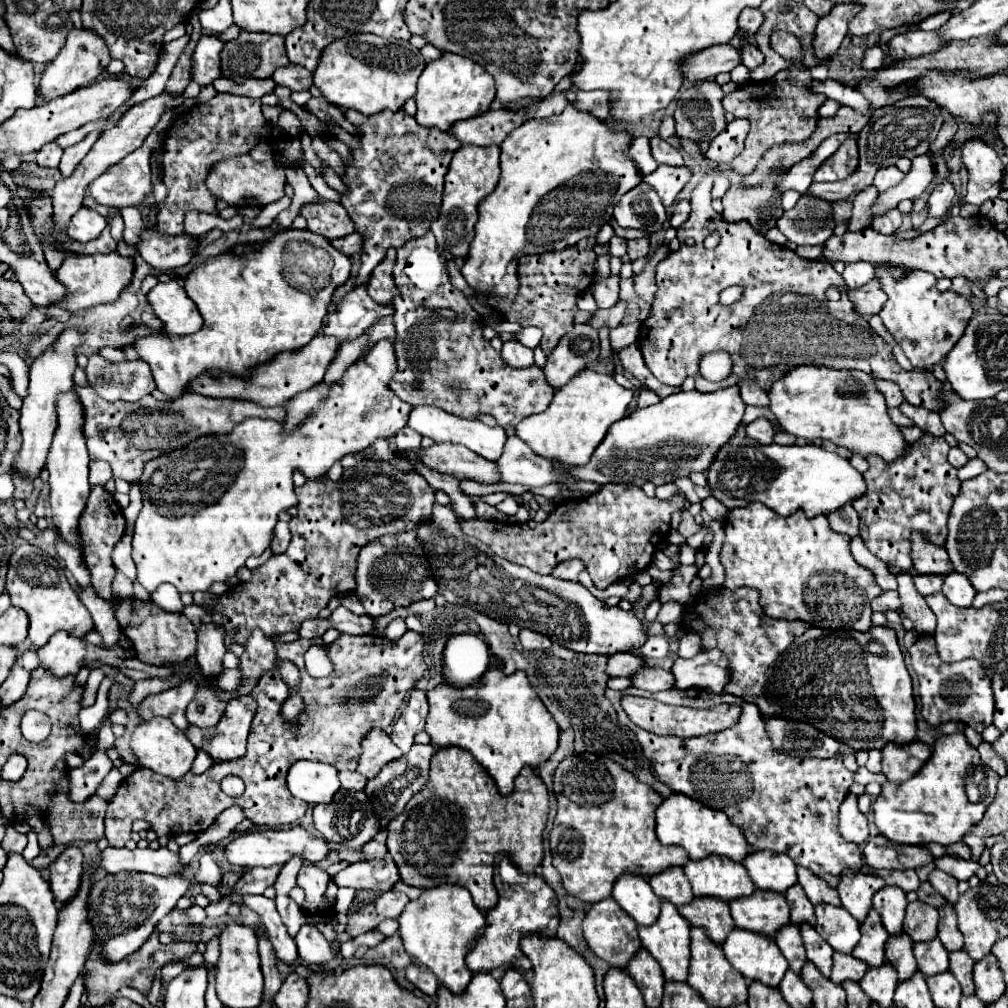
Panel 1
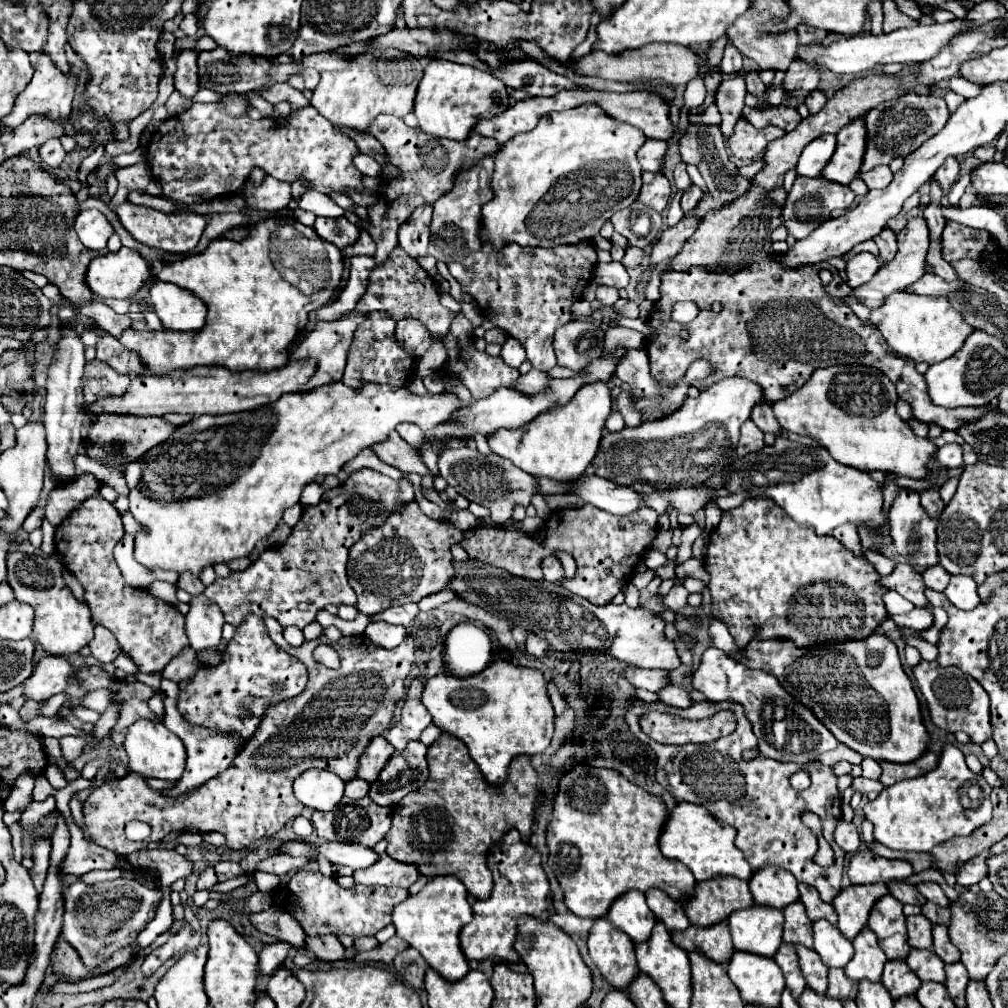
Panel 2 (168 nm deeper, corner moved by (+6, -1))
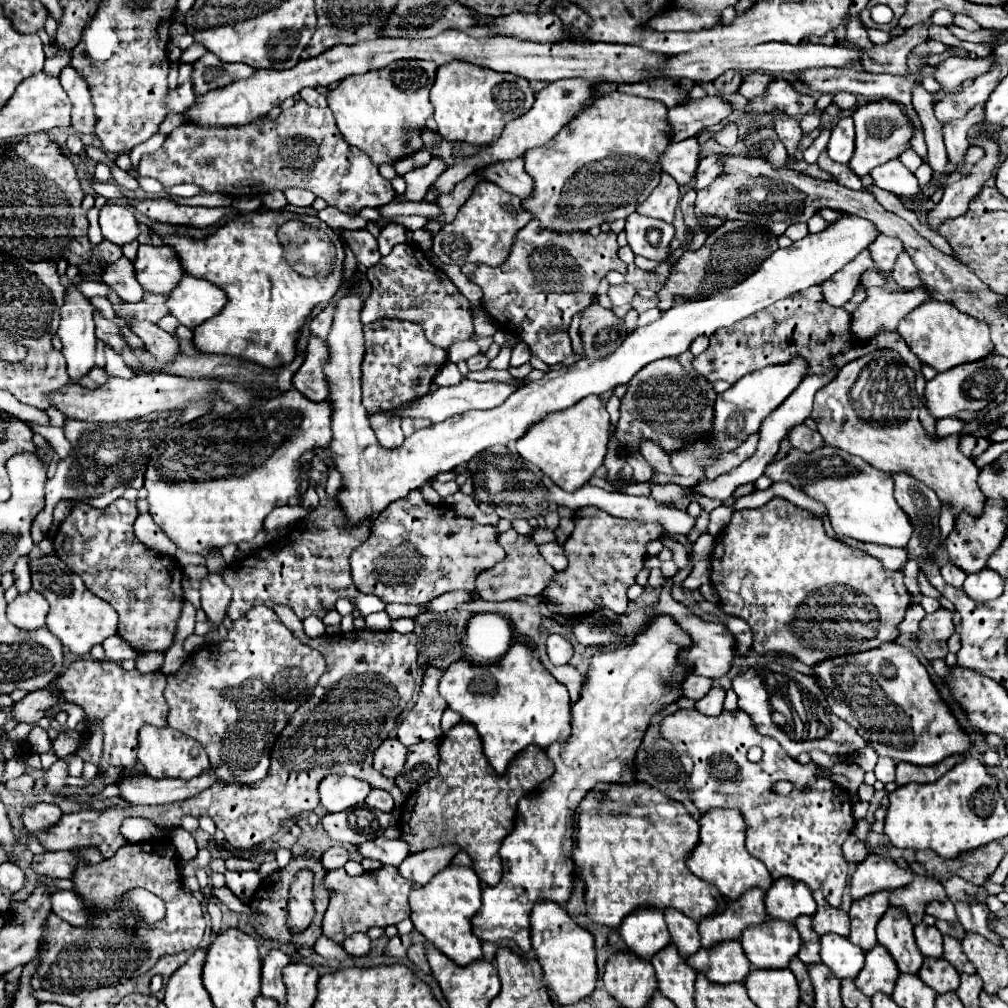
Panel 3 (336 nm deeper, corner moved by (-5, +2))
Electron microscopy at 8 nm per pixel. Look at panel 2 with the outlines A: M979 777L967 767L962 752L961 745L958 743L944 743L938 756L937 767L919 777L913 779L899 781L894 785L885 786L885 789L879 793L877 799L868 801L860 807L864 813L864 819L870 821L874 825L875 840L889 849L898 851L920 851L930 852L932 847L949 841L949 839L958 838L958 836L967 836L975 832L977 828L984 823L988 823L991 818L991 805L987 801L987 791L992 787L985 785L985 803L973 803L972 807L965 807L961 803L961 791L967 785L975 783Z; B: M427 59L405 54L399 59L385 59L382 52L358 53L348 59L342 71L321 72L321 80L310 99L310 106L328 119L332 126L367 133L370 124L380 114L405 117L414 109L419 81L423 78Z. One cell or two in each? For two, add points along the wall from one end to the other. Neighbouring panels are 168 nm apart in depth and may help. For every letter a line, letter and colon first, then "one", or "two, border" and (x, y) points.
A: one
B: one

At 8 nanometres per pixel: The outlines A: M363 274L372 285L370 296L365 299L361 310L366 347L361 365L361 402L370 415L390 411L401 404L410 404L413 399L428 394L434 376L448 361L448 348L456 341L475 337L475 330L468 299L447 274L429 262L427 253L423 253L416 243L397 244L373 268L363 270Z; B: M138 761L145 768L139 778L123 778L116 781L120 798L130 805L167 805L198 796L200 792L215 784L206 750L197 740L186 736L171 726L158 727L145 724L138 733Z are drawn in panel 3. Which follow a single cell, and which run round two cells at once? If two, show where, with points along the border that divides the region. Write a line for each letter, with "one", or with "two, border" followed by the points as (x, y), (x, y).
A: two, border (363, 325), (382, 318), (414, 322), (421, 327), (423, 334), (433, 345), (446, 350)
B: two, border (210, 768), (189, 779), (174, 777), (155, 778), (145, 775)

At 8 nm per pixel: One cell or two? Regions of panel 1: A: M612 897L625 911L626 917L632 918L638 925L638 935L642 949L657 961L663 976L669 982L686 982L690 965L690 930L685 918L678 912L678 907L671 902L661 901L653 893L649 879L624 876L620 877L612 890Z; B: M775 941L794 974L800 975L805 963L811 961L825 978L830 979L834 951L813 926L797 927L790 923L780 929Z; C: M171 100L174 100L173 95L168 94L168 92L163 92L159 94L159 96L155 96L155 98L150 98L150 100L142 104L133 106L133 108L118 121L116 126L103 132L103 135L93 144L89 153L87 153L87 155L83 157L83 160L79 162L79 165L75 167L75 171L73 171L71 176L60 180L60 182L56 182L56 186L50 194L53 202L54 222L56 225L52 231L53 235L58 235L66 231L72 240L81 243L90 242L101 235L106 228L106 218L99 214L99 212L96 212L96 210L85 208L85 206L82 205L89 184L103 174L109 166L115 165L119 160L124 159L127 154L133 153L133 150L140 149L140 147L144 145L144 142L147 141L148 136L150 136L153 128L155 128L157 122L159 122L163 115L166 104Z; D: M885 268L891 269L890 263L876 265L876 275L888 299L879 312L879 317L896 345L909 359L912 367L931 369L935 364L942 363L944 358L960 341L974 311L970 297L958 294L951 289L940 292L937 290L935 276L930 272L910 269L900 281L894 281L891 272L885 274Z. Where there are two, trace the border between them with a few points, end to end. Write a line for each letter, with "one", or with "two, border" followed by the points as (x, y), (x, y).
A: two, border (662, 901), (656, 920), (650, 925), (638, 926)
B: two, border (799, 927), (802, 946), (805, 950), (805, 957), (808, 960)
C: two, border (82, 205), (69, 219), (66, 231)
D: one

